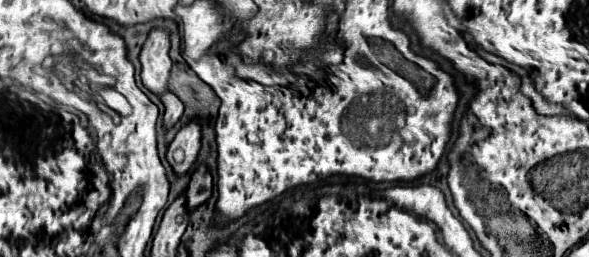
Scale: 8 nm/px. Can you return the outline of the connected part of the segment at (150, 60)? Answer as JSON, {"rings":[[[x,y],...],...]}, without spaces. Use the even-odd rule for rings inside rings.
{"rings":[[[154,29],[150,37],[144,43],[144,49],[140,53],[142,63],[142,83],[146,89],[150,89],[154,95],[168,93],[168,77],[172,69],[172,59],[168,55],[170,41],[168,33],[164,29]]]}

